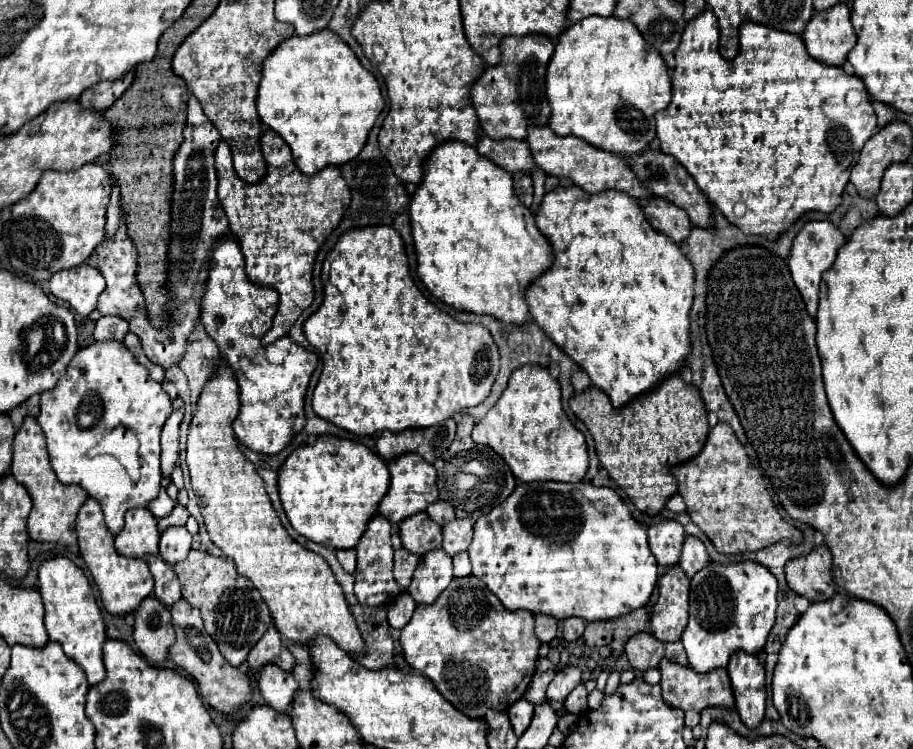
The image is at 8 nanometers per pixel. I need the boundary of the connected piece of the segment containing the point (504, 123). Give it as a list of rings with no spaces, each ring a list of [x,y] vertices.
[[[507,35],[501,41],[501,63],[487,67],[471,87],[471,105],[477,111],[481,129],[493,137],[525,139],[529,125],[547,125],[549,103],[545,97],[545,69],[555,41],[545,35]]]

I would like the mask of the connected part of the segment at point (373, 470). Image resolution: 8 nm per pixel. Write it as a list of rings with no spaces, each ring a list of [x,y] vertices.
[[[321,435],[313,445],[299,447],[279,467],[279,497],[293,529],[325,547],[351,549],[389,489],[385,461],[361,443]]]

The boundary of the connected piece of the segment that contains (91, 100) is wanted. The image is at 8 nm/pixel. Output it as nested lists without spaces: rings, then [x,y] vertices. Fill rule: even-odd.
[[[129,71],[129,73],[127,73],[123,79],[119,79],[119,81],[103,81],[103,83],[99,83],[99,85],[87,89],[87,91],[81,95],[79,103],[81,103],[83,107],[91,107],[91,109],[95,109],[95,111],[105,111],[105,109],[109,109],[109,107],[129,89],[131,81],[133,81],[133,71]]]

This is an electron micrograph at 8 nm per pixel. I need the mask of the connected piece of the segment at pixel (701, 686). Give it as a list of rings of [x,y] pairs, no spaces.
[[[663,659],[659,663],[659,671],[661,671],[659,685],[663,691],[663,699],[673,707],[679,707],[683,711],[689,711],[689,709],[701,711],[709,705],[719,705],[719,707],[727,707],[727,709],[735,707],[731,681],[729,681],[725,669],[715,669],[715,673],[695,673],[695,669],[691,669],[691,667],[681,667],[681,665],[675,665],[673,661]]]

